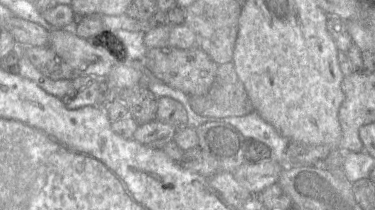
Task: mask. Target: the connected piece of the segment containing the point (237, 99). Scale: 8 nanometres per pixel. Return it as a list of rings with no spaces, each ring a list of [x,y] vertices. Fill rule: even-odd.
[[[232,62],[218,65],[214,82],[205,95],[189,97],[193,110],[205,117],[238,117],[254,111]]]

